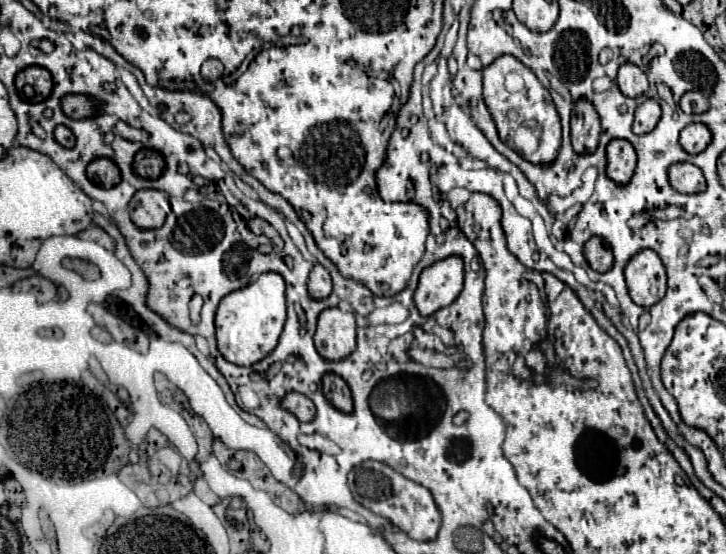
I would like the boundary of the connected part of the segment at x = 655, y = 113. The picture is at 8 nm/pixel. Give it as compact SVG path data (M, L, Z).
M644 99L636 109L634 133L638 133L638 135L650 133L656 127L656 123L660 121L660 115L662 115L660 103L656 99Z

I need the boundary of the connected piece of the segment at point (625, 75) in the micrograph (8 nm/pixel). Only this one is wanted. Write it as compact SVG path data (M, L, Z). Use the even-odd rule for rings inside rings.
M624 63L618 69L616 81L618 81L620 91L626 97L640 97L648 89L648 77L646 77L646 73L638 65L634 65L634 63Z

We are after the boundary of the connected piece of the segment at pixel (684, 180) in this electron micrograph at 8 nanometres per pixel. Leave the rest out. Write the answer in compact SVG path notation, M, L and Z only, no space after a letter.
M672 163L668 169L668 179L678 193L700 193L706 189L702 171L692 163Z

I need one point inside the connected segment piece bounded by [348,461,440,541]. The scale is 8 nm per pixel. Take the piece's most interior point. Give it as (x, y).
(410, 506)

